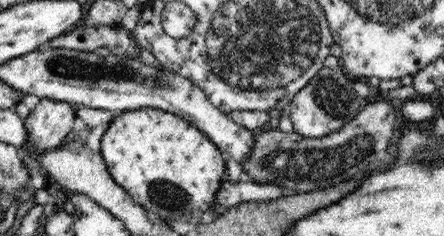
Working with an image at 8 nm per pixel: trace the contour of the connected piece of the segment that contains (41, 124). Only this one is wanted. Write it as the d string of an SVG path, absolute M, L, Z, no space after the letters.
M41 98L35 109L24 119L27 140L20 152L22 163L31 167L35 164L37 154L60 146L73 130L76 110L77 106L68 102Z

